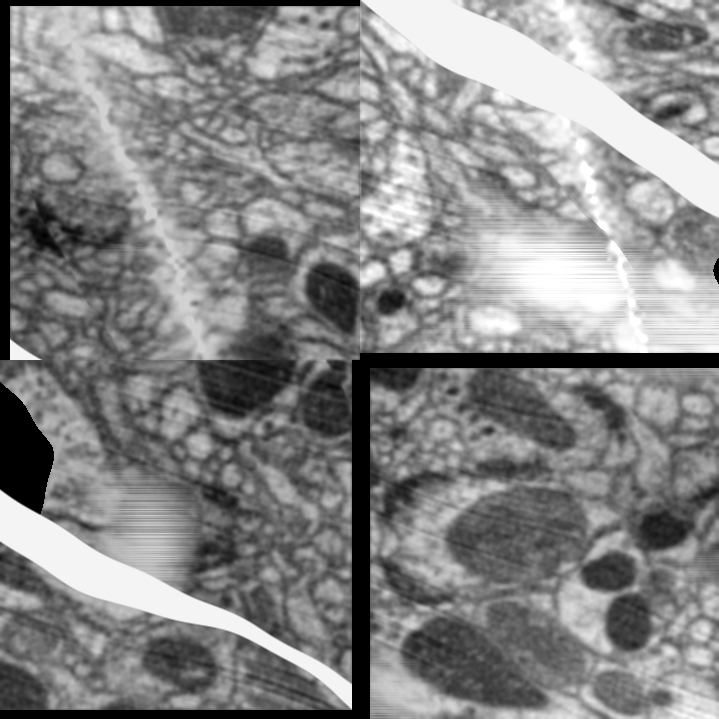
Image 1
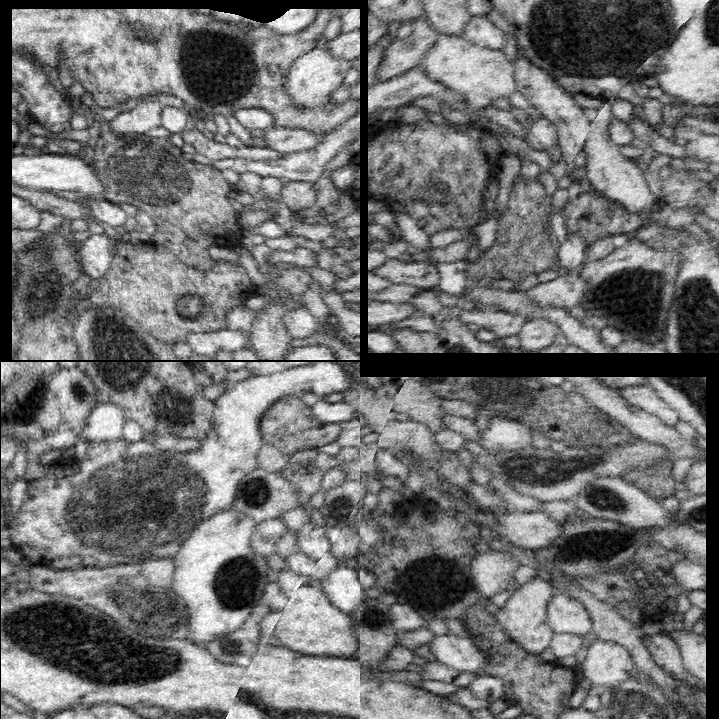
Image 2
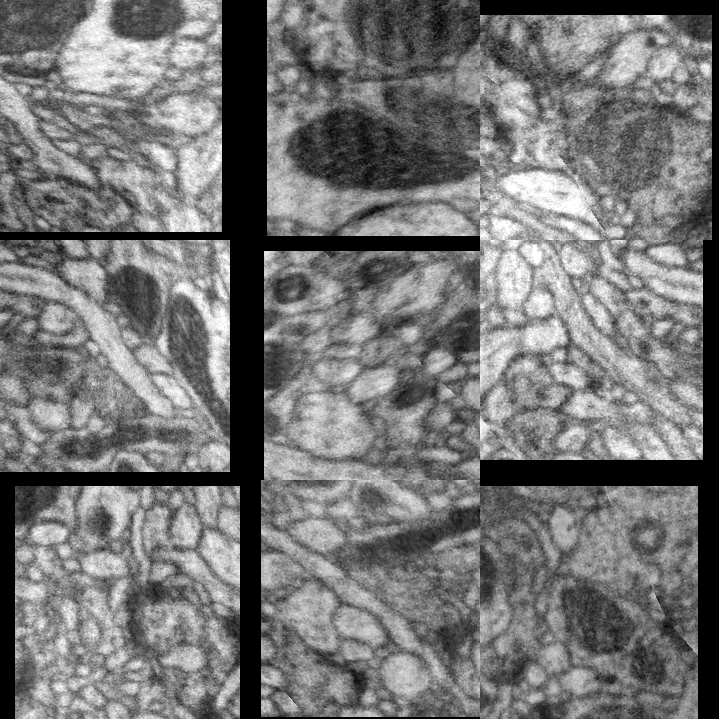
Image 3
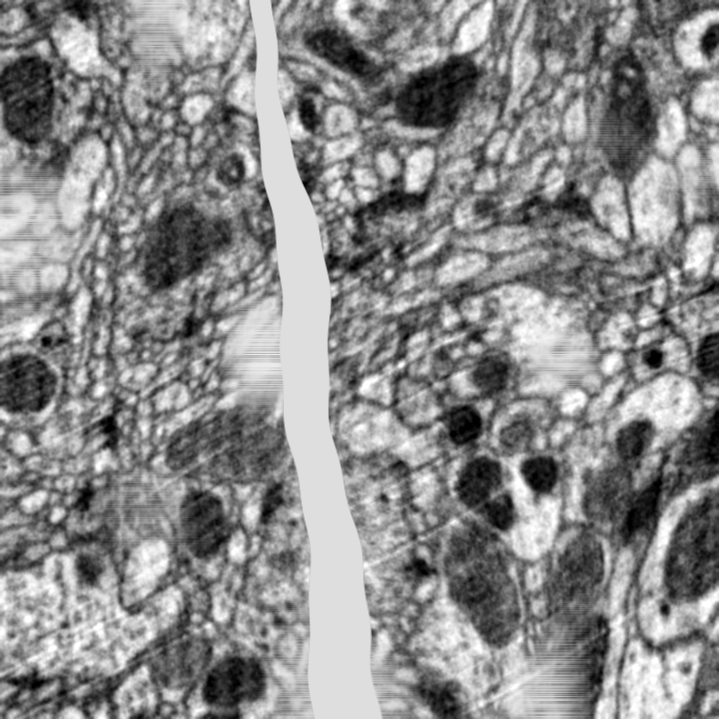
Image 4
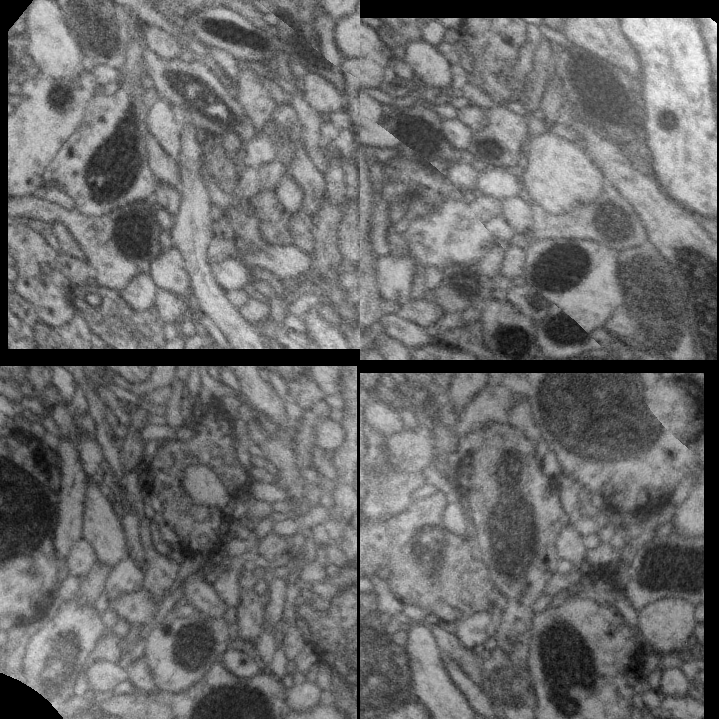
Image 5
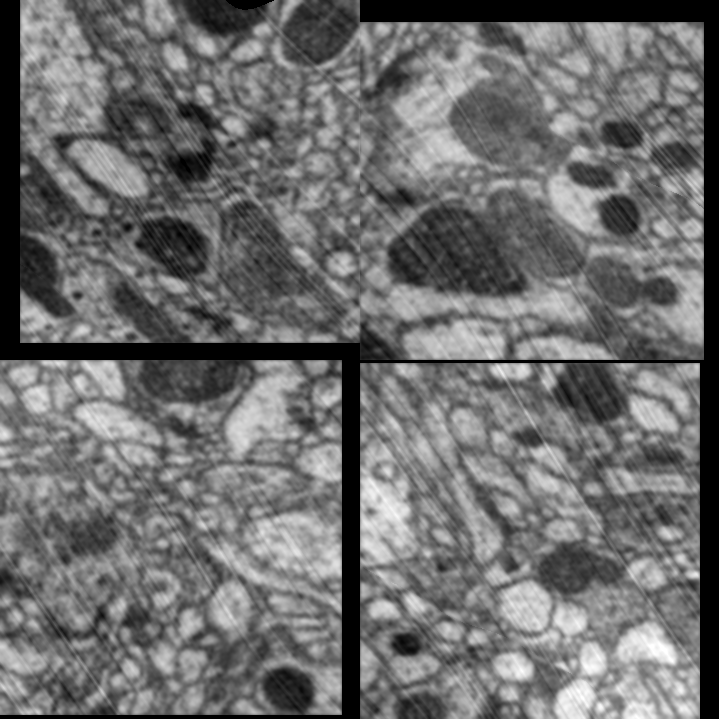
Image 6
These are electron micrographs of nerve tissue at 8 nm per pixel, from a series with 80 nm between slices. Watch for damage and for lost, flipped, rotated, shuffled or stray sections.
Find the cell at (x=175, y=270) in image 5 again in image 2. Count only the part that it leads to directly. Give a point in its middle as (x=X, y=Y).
(x=567, y=291)

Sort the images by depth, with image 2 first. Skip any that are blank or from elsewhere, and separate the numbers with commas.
2, 3, 5, 1, 6, 4

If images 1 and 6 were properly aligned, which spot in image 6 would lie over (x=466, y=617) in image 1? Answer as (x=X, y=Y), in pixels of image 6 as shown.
(x=461, y=205)

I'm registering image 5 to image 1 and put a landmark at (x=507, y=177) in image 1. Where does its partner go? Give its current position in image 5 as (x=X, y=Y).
(x=341, y=164)

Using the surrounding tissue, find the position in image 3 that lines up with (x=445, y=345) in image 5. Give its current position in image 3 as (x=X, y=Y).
(x=544, y=410)

